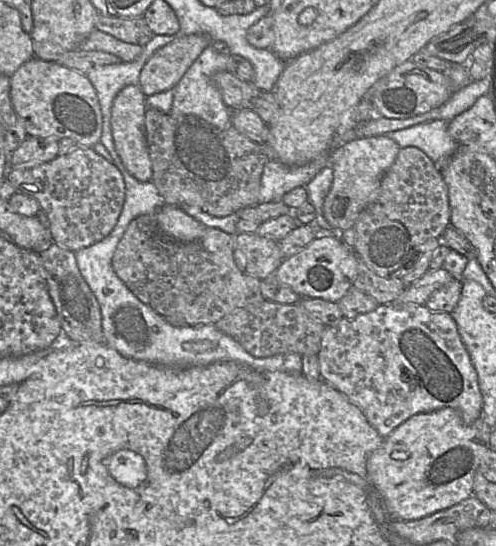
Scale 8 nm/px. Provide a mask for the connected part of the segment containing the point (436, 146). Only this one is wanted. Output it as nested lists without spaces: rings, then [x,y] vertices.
[[[433,120],[405,129],[385,134],[393,139],[400,148],[417,147],[432,159],[439,167],[458,148],[459,144],[448,132],[448,122]]]

